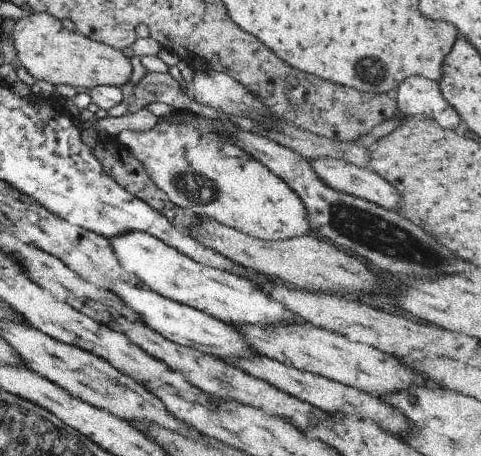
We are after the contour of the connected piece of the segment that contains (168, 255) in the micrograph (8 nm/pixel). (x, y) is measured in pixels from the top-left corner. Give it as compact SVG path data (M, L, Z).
M127 232L108 240L118 264L136 276L146 288L164 298L198 309L231 325L290 325L299 321L298 316L280 301L263 293L260 285L250 278L198 264L148 233Z

